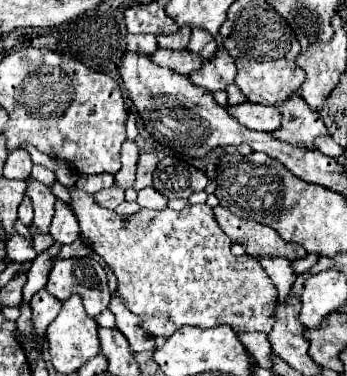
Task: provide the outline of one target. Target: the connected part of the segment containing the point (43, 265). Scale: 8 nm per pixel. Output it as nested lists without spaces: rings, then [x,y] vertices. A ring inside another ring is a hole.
[[[54,243],[50,249],[46,249],[44,253],[40,253],[34,261],[32,261],[32,267],[28,271],[28,281],[24,285],[24,301],[30,301],[32,295],[42,289],[46,285],[46,279],[48,279],[48,273],[52,269],[52,259],[58,257],[62,245],[60,243]]]

